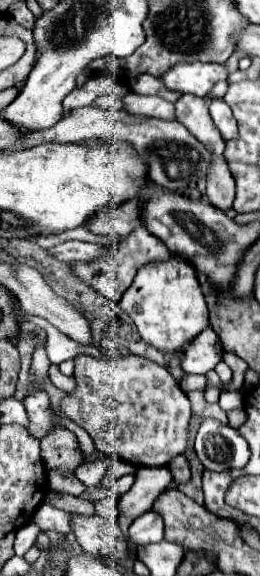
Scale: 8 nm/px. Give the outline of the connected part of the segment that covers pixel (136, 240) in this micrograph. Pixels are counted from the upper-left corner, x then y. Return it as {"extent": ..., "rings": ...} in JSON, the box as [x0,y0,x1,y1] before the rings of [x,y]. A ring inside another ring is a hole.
{"extent":[72,226,172,302],"rings":[[[144,226],[134,228],[124,240],[120,240],[116,244],[108,244],[108,248],[110,248],[110,254],[108,256],[94,258],[90,262],[74,262],[72,264],[72,272],[86,286],[90,286],[94,292],[106,296],[112,302],[120,302],[122,294],[130,288],[130,284],[132,284],[138,268],[144,262],[148,262],[148,260],[166,260],[166,258],[172,256],[172,252],[162,242],[158,242],[158,238],[154,238]]]}

